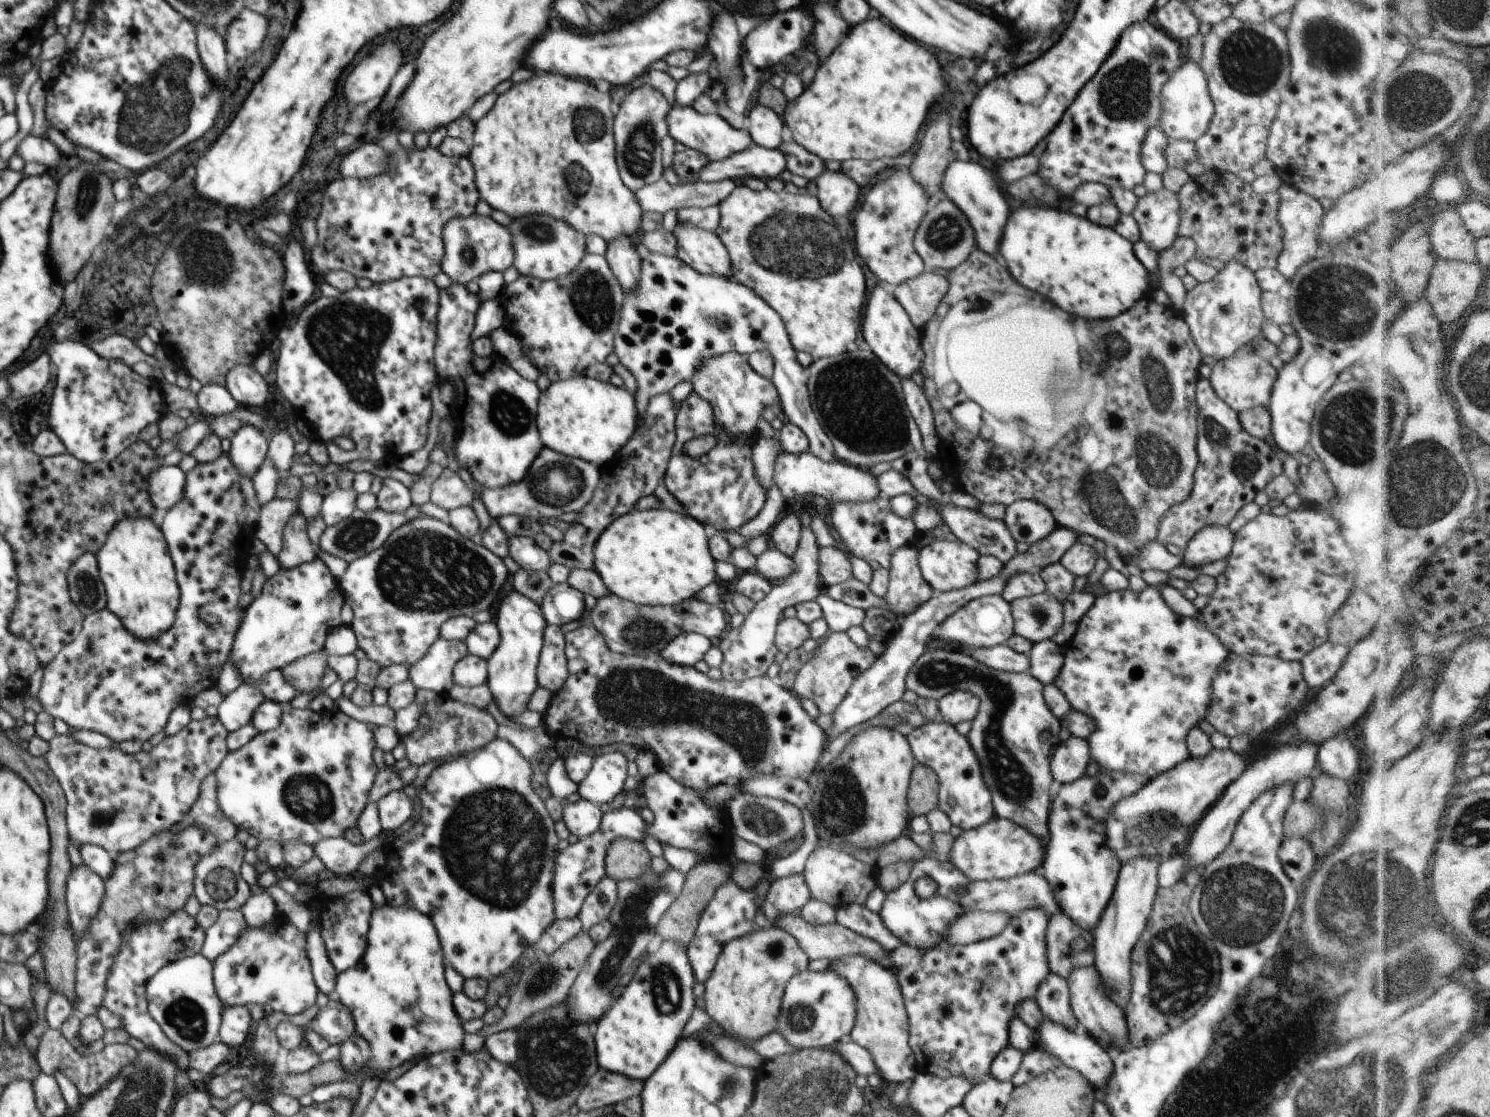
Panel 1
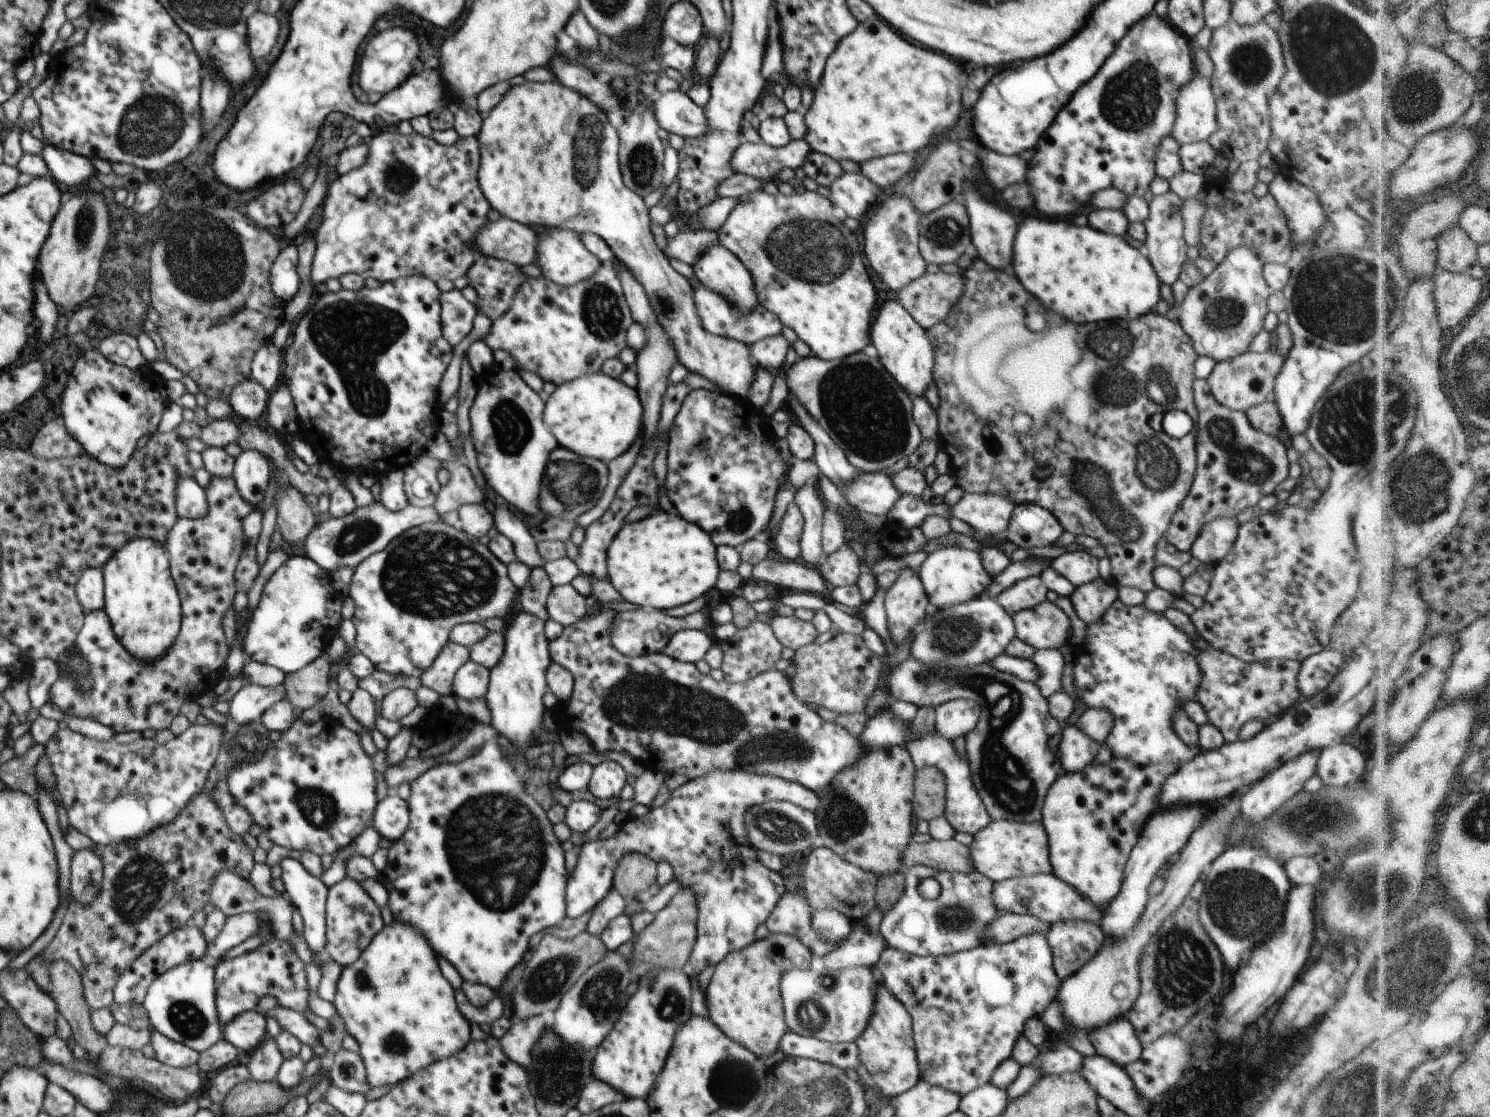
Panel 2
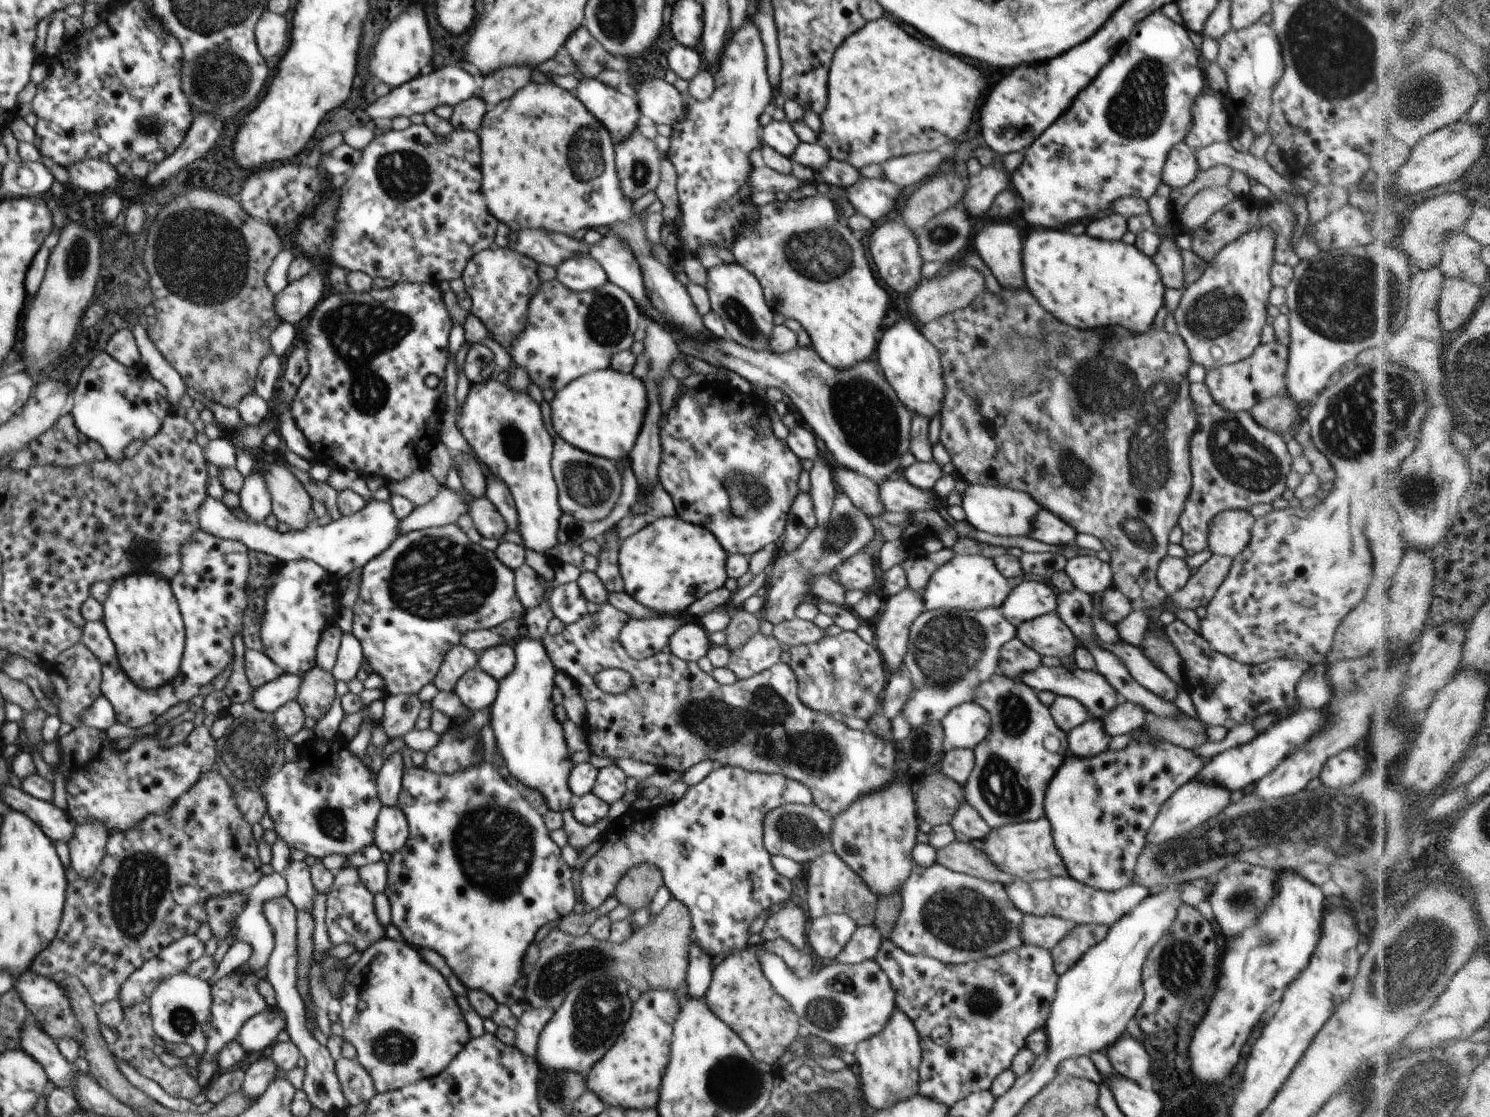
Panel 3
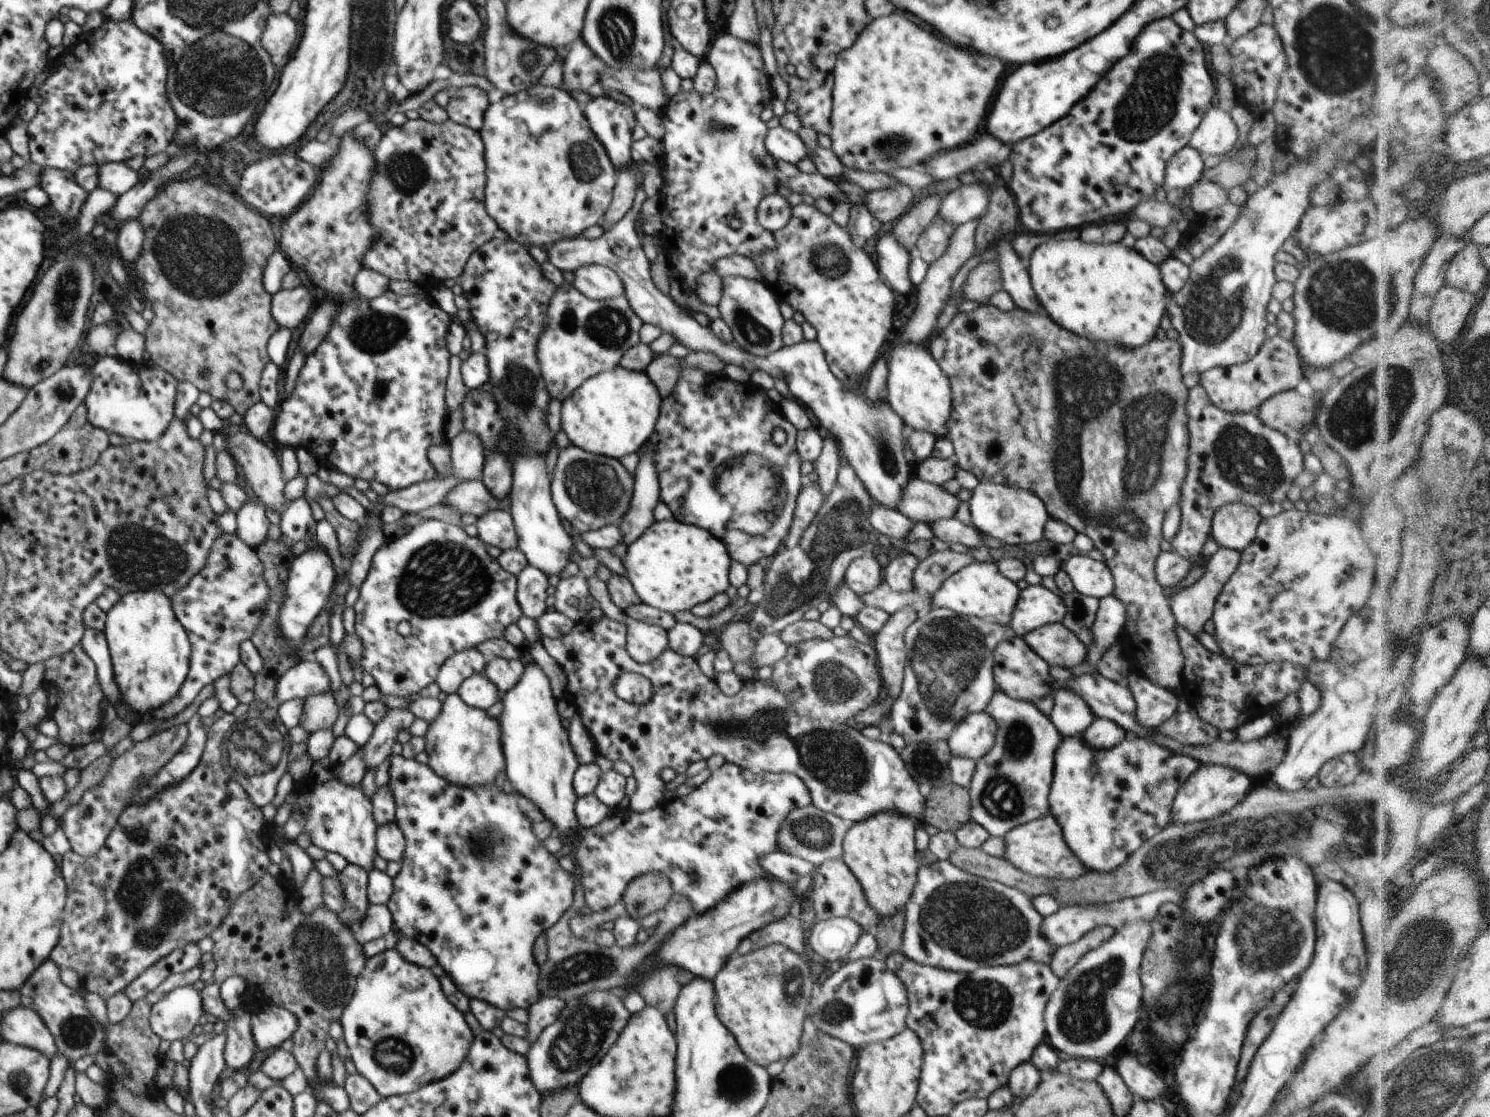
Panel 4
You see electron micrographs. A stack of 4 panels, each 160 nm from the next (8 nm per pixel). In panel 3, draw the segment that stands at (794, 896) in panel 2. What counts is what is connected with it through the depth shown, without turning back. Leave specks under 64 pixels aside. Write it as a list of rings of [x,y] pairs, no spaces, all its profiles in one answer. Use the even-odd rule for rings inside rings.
[[[794,899],[788,902],[780,912],[771,915],[766,920],[761,937],[764,941],[783,938],[809,955],[813,951],[806,935],[806,916]]]

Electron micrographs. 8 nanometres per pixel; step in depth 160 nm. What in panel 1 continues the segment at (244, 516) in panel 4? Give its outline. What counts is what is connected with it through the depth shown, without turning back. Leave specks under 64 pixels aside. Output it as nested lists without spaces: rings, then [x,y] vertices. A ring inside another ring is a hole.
[[[246,425],[235,432],[228,454],[240,476],[252,480],[267,458],[268,445],[266,434],[253,426]]]

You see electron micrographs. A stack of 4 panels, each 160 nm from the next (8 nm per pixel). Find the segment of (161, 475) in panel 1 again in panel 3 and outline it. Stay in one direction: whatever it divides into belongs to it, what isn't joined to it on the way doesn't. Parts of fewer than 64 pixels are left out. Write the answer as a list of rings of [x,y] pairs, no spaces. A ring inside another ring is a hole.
[[[208,496],[200,505],[197,517],[200,530],[212,537],[243,542],[250,551],[274,555],[284,564],[300,559],[313,560],[337,579],[348,577],[352,571],[360,572],[367,562],[384,552],[390,543],[400,536],[397,527],[399,520],[393,513],[392,505],[389,501],[376,499],[368,501],[360,512],[342,516],[325,526],[320,526],[317,519],[312,519],[302,530],[291,530],[287,533],[280,533],[277,529],[268,527],[266,523],[240,521],[222,501]]]

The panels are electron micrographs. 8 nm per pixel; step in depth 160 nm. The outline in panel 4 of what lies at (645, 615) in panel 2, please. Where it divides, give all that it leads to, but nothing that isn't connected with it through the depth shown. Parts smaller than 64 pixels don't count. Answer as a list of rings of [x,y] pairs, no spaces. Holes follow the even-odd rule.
[[[628,617],[626,645],[627,653],[639,663],[655,661],[668,648],[667,631],[661,626]]]

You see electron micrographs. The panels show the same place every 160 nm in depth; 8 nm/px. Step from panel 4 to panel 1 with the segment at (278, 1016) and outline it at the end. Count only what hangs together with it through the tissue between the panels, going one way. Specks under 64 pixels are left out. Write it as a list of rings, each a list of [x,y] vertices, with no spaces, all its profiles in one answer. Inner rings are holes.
[[[224,1007],[219,1028],[219,1038],[226,1046],[240,1047],[251,1038],[255,1022],[250,1016],[250,1007]]]

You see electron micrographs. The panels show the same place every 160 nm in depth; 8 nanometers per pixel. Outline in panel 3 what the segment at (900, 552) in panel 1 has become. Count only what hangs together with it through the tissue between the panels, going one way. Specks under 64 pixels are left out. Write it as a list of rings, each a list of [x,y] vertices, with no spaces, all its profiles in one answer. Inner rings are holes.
[[[910,588],[889,595],[876,622],[875,646],[882,655],[888,674],[900,671],[909,643],[910,627],[922,613],[923,594]]]

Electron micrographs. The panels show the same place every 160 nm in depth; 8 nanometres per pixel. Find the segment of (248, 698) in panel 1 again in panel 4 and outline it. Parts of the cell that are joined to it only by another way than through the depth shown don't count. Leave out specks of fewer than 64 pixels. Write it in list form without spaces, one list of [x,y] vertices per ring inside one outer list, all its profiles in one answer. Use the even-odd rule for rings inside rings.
[[[311,658],[293,664],[276,682],[276,696],[281,702],[330,693],[330,677],[321,664]]]

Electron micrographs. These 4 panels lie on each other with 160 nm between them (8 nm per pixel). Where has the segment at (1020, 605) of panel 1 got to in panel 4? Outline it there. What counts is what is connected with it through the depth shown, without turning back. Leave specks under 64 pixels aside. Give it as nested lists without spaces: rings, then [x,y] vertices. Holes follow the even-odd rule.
[[[1062,623],[1041,626],[1023,639],[1051,667],[1071,669],[1087,658],[1087,646]]]

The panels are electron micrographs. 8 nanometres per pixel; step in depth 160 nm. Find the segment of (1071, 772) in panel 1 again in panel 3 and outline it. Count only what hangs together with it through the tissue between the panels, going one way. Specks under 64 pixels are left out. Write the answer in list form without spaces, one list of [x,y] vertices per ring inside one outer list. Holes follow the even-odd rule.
[[[1092,718],[1067,734],[1069,754],[1078,758],[1096,756],[1108,749],[1111,738],[1101,719]]]

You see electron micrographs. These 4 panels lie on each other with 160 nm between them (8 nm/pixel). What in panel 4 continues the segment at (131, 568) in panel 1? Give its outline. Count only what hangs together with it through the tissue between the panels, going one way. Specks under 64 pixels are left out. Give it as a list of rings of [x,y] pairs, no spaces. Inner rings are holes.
[[[159,590],[123,594],[106,612],[104,634],[112,646],[115,682],[128,709],[148,715],[178,694],[190,668],[191,644],[174,614],[171,600]]]

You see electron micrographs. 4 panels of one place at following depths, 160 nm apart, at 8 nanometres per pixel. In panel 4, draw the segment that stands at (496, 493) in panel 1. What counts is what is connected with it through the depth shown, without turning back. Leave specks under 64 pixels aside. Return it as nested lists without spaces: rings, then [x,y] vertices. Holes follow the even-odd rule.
[[[572,444],[561,446],[551,478],[551,499],[562,520],[581,532],[595,531],[620,524],[632,500],[634,481],[633,474],[615,458],[595,455]]]

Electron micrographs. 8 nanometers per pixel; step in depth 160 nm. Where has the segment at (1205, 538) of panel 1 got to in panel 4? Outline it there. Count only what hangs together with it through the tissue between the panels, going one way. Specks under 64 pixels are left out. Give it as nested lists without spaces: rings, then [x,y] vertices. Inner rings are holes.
[[[1243,502],[1230,503],[1214,513],[1211,535],[1220,547],[1241,553],[1252,544],[1261,520],[1259,509]]]

